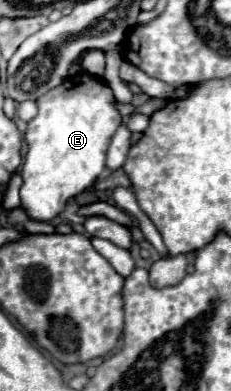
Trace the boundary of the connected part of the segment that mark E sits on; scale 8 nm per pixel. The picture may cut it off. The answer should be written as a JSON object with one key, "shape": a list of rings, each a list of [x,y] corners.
{"shape":[[[89,73],[67,77],[59,87],[39,97],[37,105],[39,105],[39,113],[35,119],[27,123],[27,131],[25,131],[25,141],[29,145],[29,151],[21,167],[21,177],[23,177],[21,207],[35,221],[51,221],[63,211],[67,199],[75,197],[77,193],[85,191],[97,181],[97,177],[105,169],[105,155],[109,143],[115,131],[119,129],[119,125],[123,123],[123,117],[117,111],[117,101],[111,87],[103,79],[93,77]]]}

